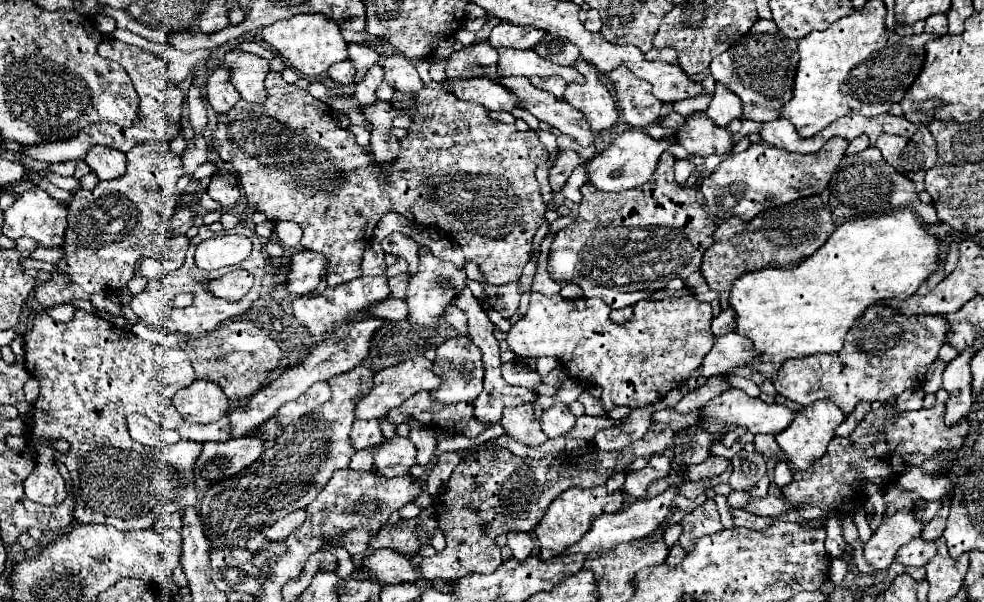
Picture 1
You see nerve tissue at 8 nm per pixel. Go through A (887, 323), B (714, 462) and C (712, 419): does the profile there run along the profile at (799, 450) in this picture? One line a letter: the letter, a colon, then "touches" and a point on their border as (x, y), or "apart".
A: touches (827, 400)
B: apart
C: touches (790, 423)

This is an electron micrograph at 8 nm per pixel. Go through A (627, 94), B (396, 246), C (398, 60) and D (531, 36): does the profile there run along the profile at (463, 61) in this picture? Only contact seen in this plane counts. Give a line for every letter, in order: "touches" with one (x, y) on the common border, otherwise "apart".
A: apart
B: apart
C: apart
D: touches (490, 44)

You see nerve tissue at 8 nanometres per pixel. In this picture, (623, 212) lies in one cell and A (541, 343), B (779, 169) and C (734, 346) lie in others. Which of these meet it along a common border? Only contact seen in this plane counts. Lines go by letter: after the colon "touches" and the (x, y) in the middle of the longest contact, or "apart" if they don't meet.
A: touches (600, 299)
B: touches (706, 211)
C: apart

